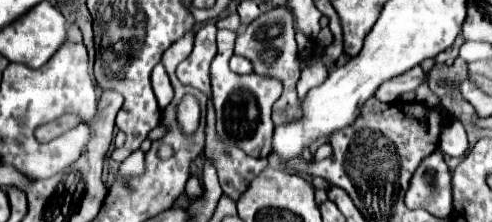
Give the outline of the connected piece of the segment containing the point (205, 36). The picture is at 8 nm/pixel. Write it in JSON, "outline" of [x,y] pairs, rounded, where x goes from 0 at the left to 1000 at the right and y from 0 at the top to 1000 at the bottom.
{"outline":[[[427,95],[402,149],[386,257],[362,293],[362,356],[427,428],[427,284],[439,248],[439,113]]]}

